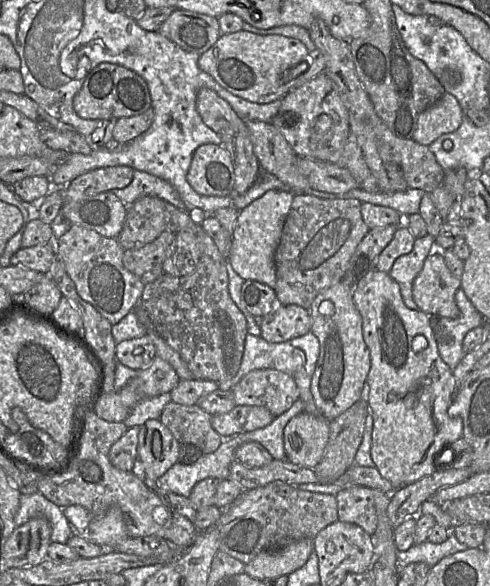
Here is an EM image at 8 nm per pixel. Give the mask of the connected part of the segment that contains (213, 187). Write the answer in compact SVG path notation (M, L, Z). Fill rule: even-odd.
M200 145L193 154L187 181L200 195L234 195L235 174L229 152L222 145Z

